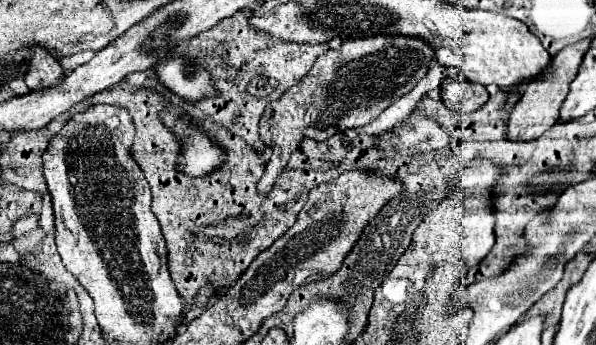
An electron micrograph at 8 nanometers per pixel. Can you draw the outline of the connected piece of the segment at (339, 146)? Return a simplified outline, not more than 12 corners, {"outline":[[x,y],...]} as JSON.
{"outline":[[342,132],[324,142],[306,138],[300,150],[310,158],[340,162],[350,150]]}

